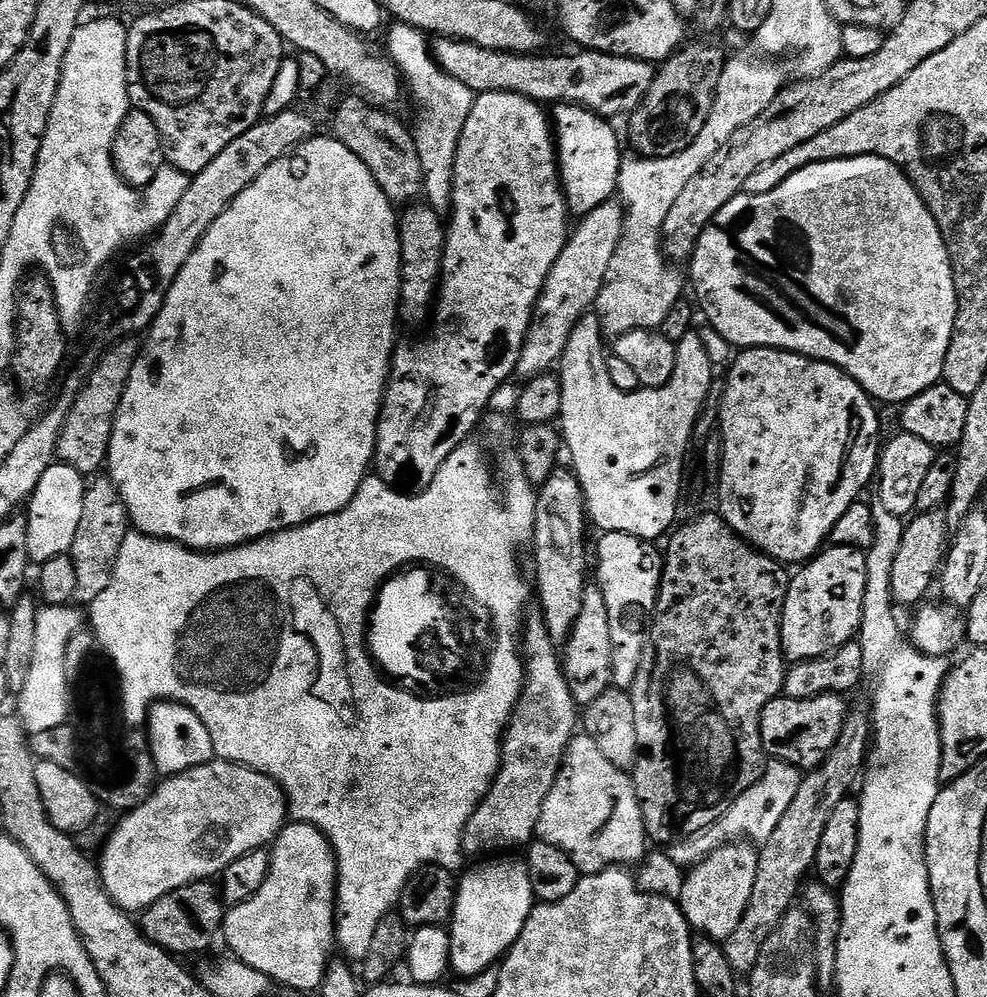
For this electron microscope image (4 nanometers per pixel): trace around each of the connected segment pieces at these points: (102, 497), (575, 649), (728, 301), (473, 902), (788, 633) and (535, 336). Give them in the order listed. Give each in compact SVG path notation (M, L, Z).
M107 478L93 479L84 489L82 518L78 534L74 534L74 546L70 553L74 562L74 601L77 605L91 606L98 594L102 594L102 590L110 586L118 550L122 550L122 542L128 537L129 531L128 511L114 482Z
M588 586L584 589L584 601L578 614L578 622L572 627L568 642L562 648L562 663L570 694L578 706L586 706L594 702L594 698L602 698L607 688L613 687L610 624L606 614L606 602L599 587Z
M859 156L849 160L811 164L790 174L786 182L770 190L770 194L741 194L734 197L730 202L726 202L726 206L722 206L722 210L718 210L718 214L706 226L692 255L691 268L692 280L696 283L696 296L704 307L705 318L712 323L713 330L726 343L737 344L737 349L781 348L783 352L797 352L800 356L810 356L813 360L825 360L858 381L873 401L881 405L884 403L902 406L910 398L941 383L946 350L950 350L954 322L958 314L954 270L948 247L938 230L938 222L934 222L930 210L924 205L904 171L886 158Z
M512 858L485 859L477 863L480 864L477 868L469 867L459 877L456 905L447 934L452 959L450 968L460 978L476 976L491 969L509 948L515 946L518 934L522 934L522 926L526 926L526 918L530 918L534 897L528 865L523 859L508 859Z
M828 546L815 558L807 561L799 569L797 576L788 581L788 593L784 596L784 613L780 619L780 637L784 647L784 655L789 661L813 660L819 656L830 654L849 643L860 631L860 619L864 609L866 594L866 562L867 555L859 548L850 546Z
M613 198L590 210L590 214L579 217L577 224L580 225L571 229L562 254L558 254L532 312L532 321L516 362L517 377L542 376L555 369L564 357L566 342L570 342L574 326L578 326L580 319L593 311L606 282L606 270L610 270L610 258L614 258L614 250L618 248L624 229L624 206L619 199Z

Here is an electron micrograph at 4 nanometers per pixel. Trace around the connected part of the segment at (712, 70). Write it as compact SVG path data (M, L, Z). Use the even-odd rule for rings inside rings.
M688 42L659 65L644 101L627 121L628 136L641 157L653 160L673 156L686 150L686 146L702 134L702 126L706 126L706 118L710 118L714 106L725 63L726 55L718 45Z

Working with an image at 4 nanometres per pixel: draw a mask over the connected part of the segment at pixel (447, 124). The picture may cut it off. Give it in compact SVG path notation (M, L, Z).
M396 22L391 26L392 29L391 27L387 29L389 32L386 55L400 73L407 95L409 92L413 102L416 103L416 125L413 123L410 131L416 143L418 158L422 162L424 175L422 192L427 204L444 218L449 215L452 206L454 193L452 180L458 142L462 138L466 118L470 116L474 94L469 88L462 86L458 78L450 78L450 74L446 74L436 65L436 59L432 56L425 33L411 28L409 24Z

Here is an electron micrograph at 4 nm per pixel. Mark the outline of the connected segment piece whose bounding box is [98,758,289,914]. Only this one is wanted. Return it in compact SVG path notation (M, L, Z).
M213 758L209 764L194 766L177 776L161 779L137 808L125 811L120 825L108 836L104 853L98 856L100 883L119 908L129 914L143 913L158 898L199 880L212 880L242 854L268 848L289 819L288 801L281 788L266 774Z

